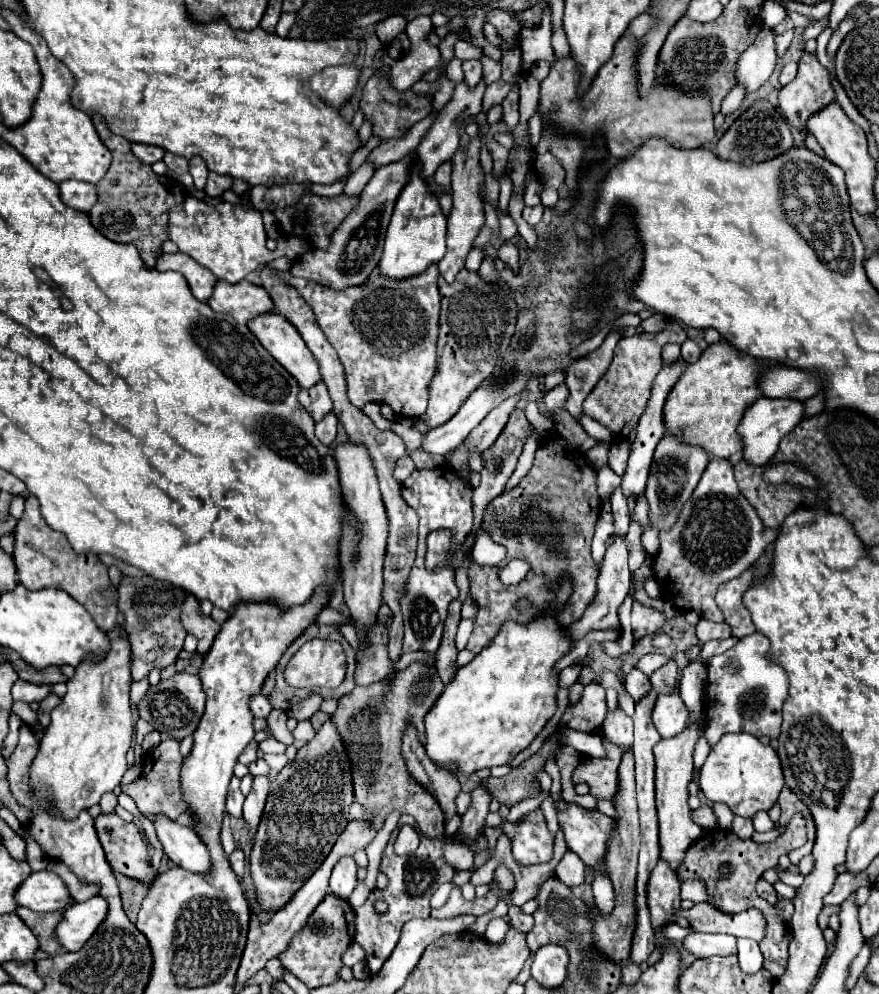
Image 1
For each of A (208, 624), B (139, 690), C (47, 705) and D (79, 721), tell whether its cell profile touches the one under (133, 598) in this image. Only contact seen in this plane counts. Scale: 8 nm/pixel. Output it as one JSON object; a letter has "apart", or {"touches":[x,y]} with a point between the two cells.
{"A":{"touches":[179,613]},"B":{"touches":[139,679]},"C":"apart","D":{"touches":[130,657]}}

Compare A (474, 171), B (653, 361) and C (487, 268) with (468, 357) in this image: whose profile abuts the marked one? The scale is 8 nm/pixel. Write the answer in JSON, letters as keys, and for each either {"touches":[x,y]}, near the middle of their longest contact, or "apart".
{"A":{"touches":[454,278]},"B":"apart","C":{"touches":[486,278]}}

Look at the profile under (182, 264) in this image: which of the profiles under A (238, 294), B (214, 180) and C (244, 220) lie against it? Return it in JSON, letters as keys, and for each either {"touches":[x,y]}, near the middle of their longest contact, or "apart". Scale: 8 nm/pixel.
{"A":{"touches":[212,290]},"B":"apart","C":{"touches":[200,263]}}

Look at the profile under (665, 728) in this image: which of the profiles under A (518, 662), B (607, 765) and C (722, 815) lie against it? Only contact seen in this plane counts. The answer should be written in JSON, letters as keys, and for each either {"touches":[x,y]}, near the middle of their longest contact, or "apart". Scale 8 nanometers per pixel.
{"A":"apart","B":"apart","C":"apart"}

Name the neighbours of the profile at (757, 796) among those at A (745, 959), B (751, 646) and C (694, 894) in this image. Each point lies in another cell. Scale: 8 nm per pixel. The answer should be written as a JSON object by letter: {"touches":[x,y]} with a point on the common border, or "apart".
{"A":"apart","B":{"touches":[735,733]},"C":"apart"}

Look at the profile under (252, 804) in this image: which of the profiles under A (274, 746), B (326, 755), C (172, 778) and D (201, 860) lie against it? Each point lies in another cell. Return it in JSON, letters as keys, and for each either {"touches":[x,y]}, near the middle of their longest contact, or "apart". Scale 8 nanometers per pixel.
{"A":"apart","B":{"touches":[262,812]},"C":"apart","D":"apart"}

